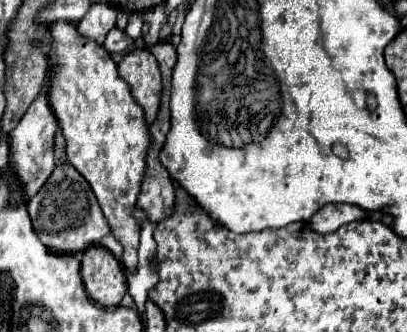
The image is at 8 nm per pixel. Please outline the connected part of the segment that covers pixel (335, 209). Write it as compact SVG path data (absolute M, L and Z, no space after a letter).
M327 204L313 216L313 224L309 220L309 226L319 234L329 234L343 224L365 218L365 214L367 212L363 212L359 206L353 204Z

